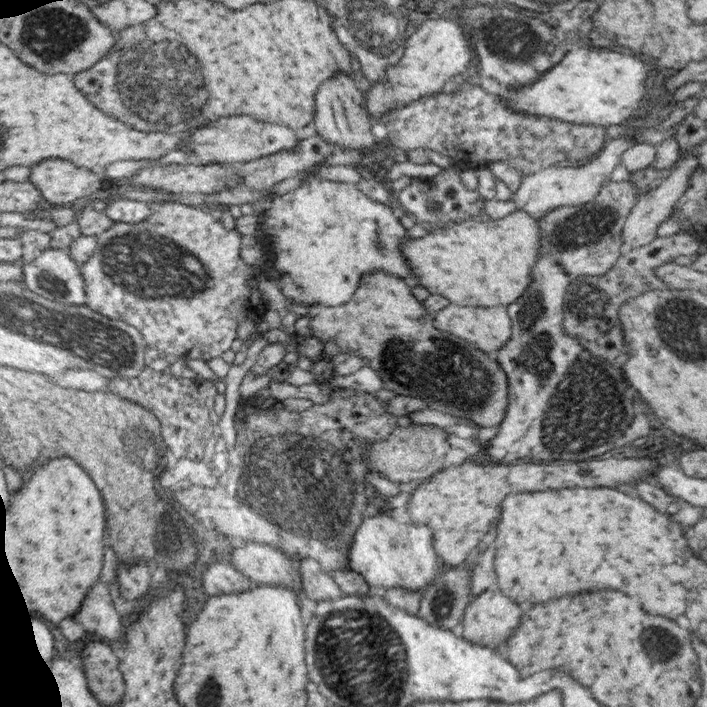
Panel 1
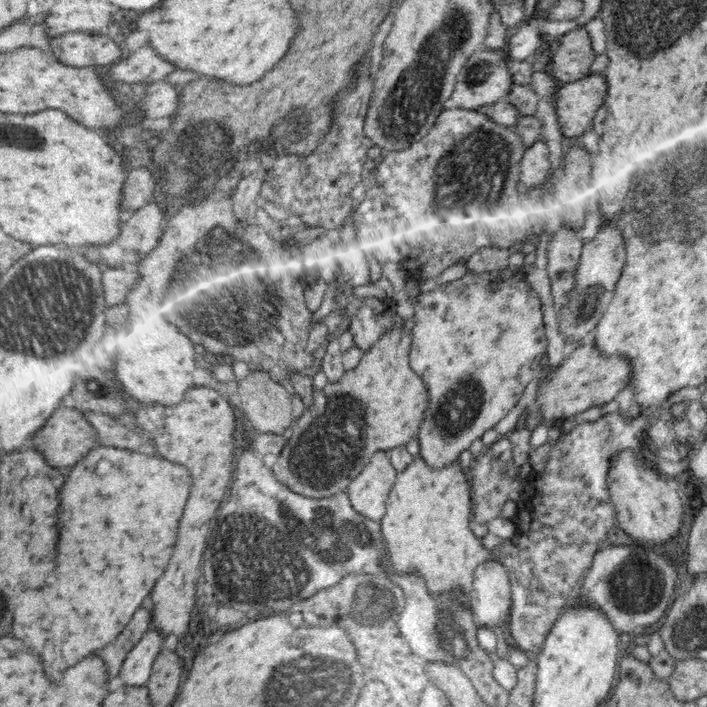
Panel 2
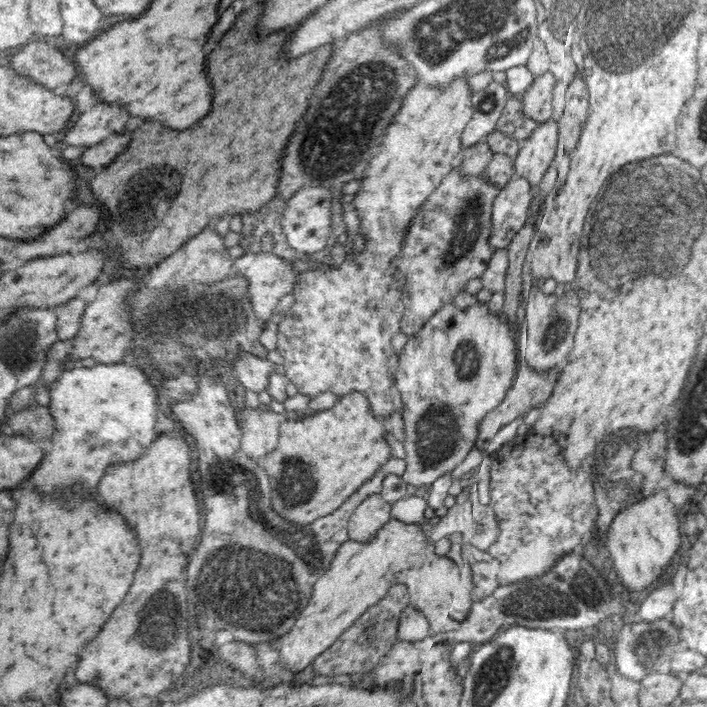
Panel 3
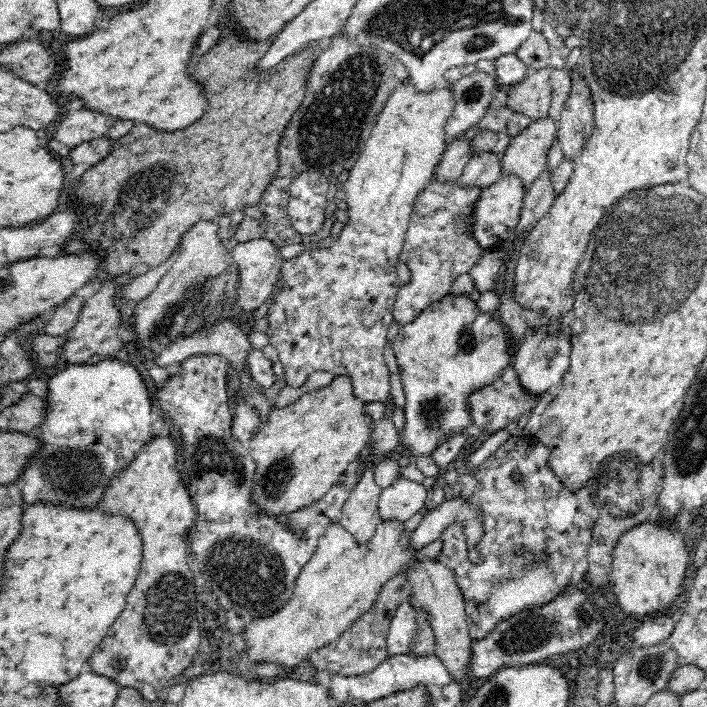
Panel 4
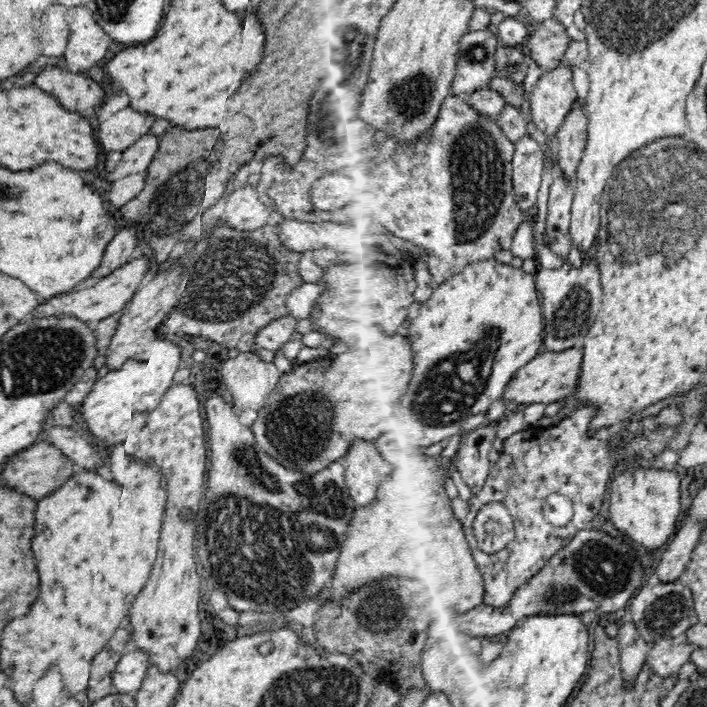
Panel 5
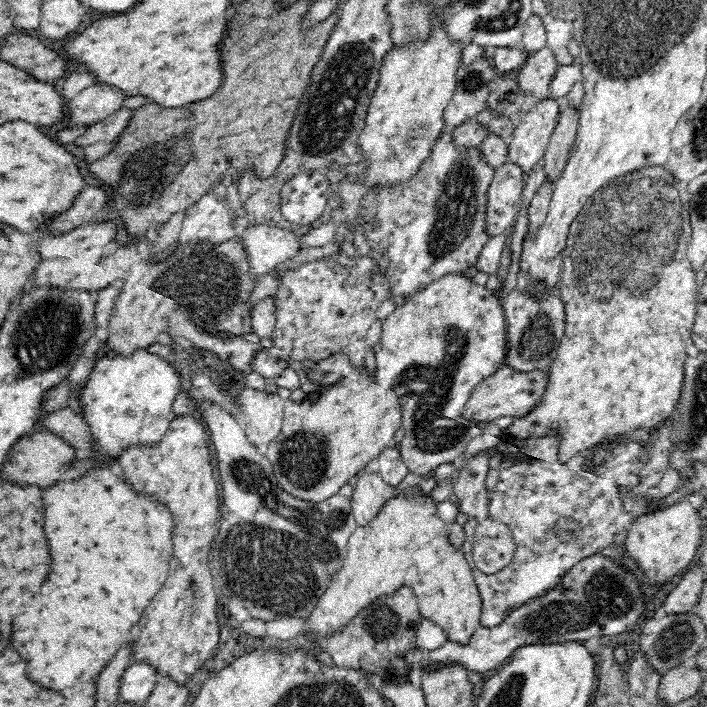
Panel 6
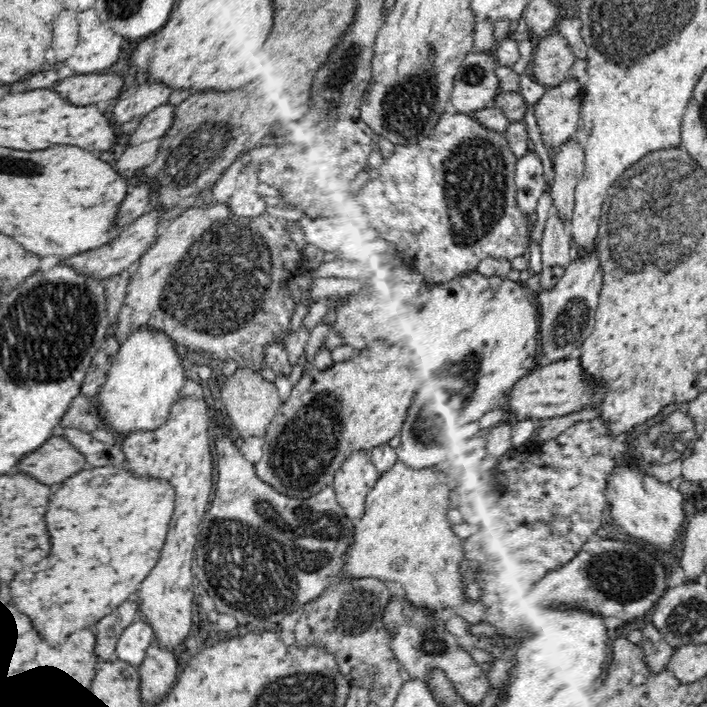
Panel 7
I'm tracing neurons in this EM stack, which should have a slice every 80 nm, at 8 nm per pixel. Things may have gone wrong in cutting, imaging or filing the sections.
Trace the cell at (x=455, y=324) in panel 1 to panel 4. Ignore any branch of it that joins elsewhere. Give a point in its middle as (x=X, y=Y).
(x=360, y=517)

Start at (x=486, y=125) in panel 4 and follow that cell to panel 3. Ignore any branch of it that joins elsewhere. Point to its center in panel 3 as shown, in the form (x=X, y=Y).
(x=511, y=123)

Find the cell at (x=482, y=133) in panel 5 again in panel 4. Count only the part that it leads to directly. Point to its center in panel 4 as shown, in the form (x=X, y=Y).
(x=438, y=248)

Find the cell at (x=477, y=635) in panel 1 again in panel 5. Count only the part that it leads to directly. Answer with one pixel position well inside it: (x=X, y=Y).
(x=39, y=470)

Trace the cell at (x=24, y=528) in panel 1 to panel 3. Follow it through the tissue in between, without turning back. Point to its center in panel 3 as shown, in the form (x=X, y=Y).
(x=157, y=67)

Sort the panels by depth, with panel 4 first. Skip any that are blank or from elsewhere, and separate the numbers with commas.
4, 3, 6, 5, 7, 2, 1

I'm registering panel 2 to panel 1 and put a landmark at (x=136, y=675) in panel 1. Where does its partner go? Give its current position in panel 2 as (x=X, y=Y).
(x=82, y=79)

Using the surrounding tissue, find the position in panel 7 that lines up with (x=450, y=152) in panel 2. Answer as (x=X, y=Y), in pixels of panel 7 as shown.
(x=456, y=151)

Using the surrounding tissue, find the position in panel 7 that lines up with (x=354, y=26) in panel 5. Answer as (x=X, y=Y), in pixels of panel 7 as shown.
(x=356, y=32)

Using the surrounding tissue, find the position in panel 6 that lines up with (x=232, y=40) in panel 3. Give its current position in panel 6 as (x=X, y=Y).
(x=230, y=29)

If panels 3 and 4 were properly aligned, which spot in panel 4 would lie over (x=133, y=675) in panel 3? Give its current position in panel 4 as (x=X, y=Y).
(x=150, y=657)

